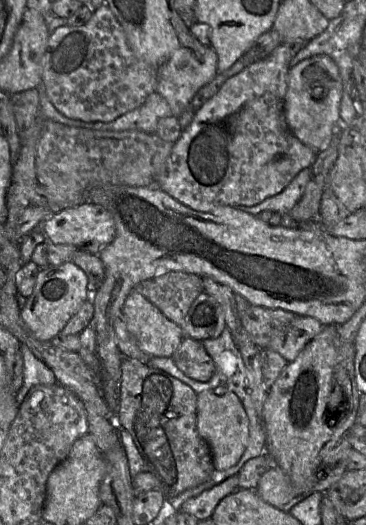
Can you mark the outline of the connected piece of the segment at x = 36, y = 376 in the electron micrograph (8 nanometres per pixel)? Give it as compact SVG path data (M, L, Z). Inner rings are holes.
M21 343L20 350L24 360L24 381L21 389L16 394L18 406L35 386L57 384L54 372L35 356L30 347Z

